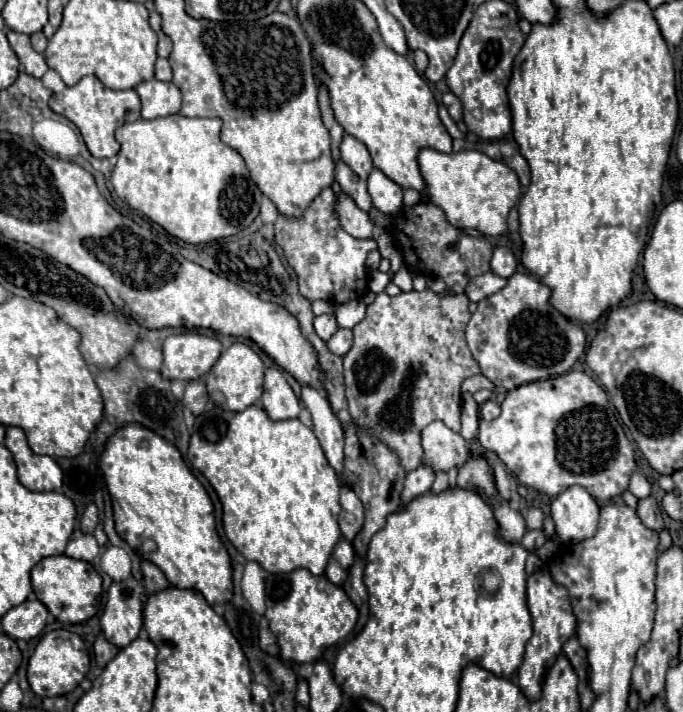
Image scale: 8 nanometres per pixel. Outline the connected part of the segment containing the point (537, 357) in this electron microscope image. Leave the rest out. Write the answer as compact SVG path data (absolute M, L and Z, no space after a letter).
M514 273L502 291L478 303L466 329L466 341L482 375L498 389L510 391L538 379L558 377L570 371L584 353L586 337L582 327L562 317L548 299L550 289L536 277Z

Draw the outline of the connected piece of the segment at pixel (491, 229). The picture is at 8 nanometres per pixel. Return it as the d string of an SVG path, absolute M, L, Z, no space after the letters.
M422 149L418 155L418 165L422 171L422 177L426 181L426 191L434 205L438 205L444 213L448 223L454 227L470 227L484 235L502 235L508 231L506 217L510 209L518 203L522 195L522 185L518 181L518 175L502 161L494 161L482 151L458 151L458 153L440 153L434 149Z

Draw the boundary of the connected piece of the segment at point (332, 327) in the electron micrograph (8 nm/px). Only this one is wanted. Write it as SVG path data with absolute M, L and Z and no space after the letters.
M320 315L314 319L314 329L318 333L320 339L328 341L336 331L338 331L338 323L336 323L336 317L334 315Z

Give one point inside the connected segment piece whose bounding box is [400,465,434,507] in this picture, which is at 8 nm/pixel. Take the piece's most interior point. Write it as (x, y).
(418, 482)

